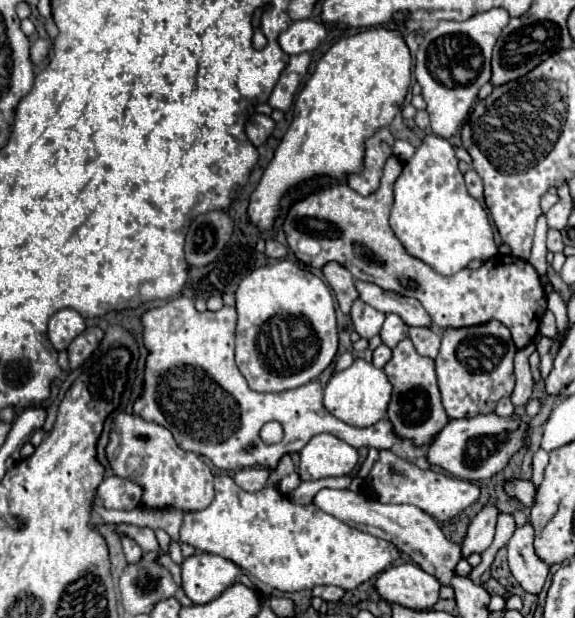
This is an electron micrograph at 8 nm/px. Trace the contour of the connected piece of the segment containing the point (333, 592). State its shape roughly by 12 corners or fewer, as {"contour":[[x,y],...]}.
{"contour":[[314,586],[312,596],[338,602],[344,590],[336,586]]}

